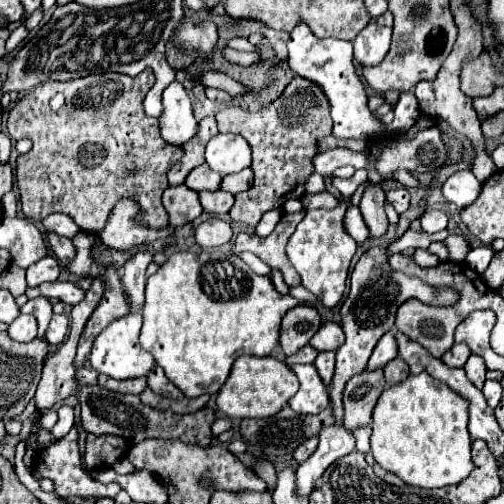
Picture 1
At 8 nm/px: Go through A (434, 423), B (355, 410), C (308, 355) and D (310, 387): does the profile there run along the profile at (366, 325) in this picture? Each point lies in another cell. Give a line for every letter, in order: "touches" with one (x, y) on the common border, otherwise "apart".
A: apart
B: touches (343, 391)
C: apart
D: touches (329, 395)

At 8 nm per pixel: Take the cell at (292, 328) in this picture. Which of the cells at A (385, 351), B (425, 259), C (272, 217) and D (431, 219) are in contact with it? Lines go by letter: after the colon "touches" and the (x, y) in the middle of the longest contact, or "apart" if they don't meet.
A: apart
B: apart
C: apart
D: apart

